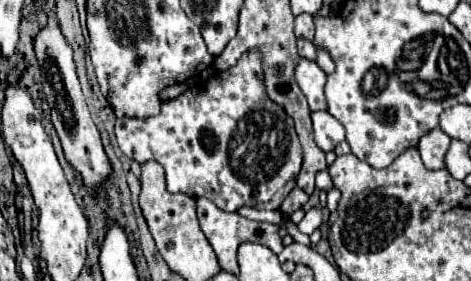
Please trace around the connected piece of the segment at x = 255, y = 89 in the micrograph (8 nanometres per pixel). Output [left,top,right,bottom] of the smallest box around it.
[116,49,302,211]

